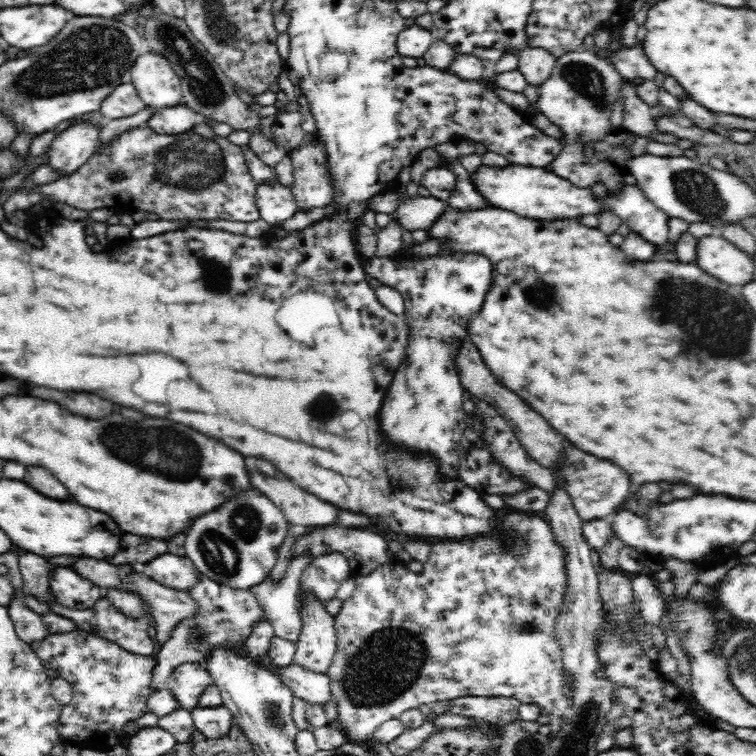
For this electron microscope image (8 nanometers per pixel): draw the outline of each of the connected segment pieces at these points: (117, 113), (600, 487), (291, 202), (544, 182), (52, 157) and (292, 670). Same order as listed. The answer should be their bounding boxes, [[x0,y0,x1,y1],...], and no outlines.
[[100,84,148,120],[554,448,630,524],[256,184,302,228],[470,164,668,246],[48,122,100,178],[258,658,332,706]]

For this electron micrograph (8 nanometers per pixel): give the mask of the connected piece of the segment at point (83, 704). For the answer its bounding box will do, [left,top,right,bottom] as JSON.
[32,630,156,754]

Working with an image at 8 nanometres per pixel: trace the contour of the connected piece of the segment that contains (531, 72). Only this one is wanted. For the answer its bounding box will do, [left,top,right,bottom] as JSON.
[514,48,556,88]

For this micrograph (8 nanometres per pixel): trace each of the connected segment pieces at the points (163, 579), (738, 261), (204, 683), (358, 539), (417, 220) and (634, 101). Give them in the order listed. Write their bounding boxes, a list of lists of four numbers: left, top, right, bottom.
[[138,552,200,592],[694,234,754,286],[166,662,214,710],[294,526,394,576],[390,198,450,232],[620,80,658,138]]

